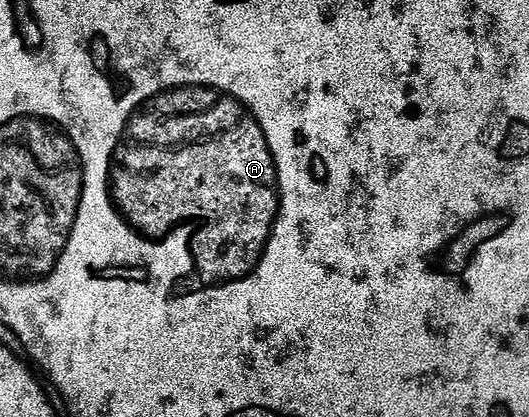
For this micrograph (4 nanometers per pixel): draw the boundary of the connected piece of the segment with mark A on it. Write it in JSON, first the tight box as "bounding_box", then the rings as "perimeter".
{"bounding_box":[106,82,282,302],"perimeter":[[[158,82],[154,94],[146,94],[130,106],[130,114],[122,118],[122,130],[106,154],[106,202],[134,238],[142,238],[150,246],[170,242],[170,238],[186,242],[186,274],[174,278],[178,282],[174,294],[178,294],[178,302],[186,302],[194,294],[226,290],[226,286],[250,282],[258,274],[258,266],[274,242],[278,218],[282,218],[282,170],[278,170],[270,134],[250,102],[242,102],[238,94],[210,86],[210,82]]]}

